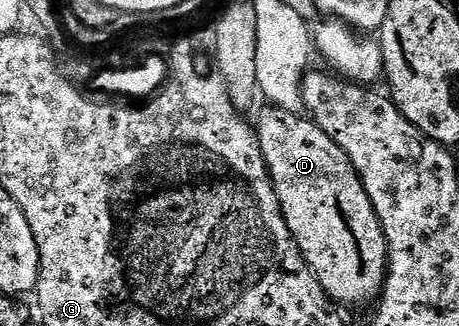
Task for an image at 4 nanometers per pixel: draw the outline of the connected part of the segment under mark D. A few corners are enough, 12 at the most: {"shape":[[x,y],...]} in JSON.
{"shape":[[310,117],[253,118],[285,224],[332,303],[370,307],[387,237]]}

